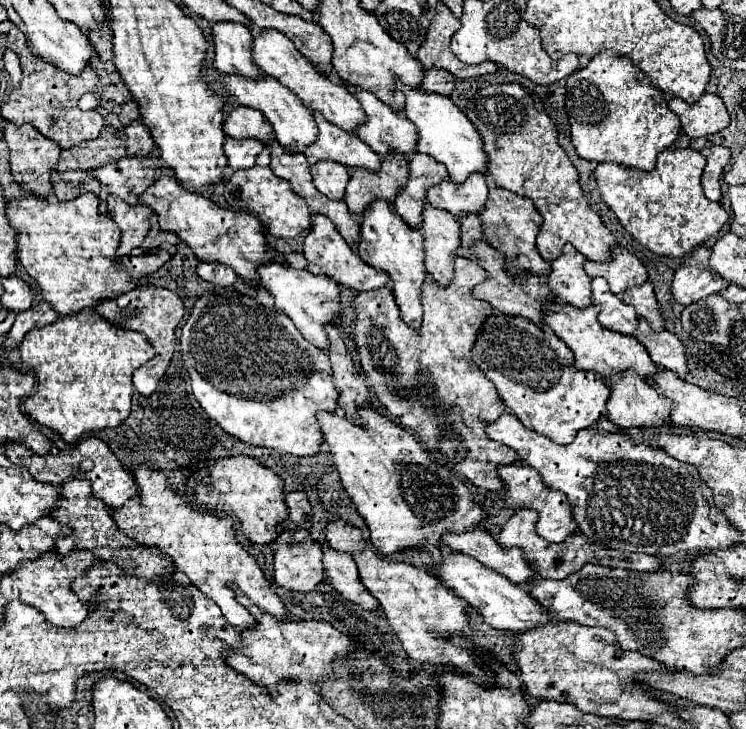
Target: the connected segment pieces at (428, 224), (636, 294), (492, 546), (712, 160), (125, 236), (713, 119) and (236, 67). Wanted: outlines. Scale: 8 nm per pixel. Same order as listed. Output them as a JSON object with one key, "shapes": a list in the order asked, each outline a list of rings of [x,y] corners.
{"shapes":[[[[425,200],[421,226],[423,248],[425,248],[425,268],[433,280],[441,286],[449,284],[453,278],[453,256],[461,244],[459,222],[447,210],[437,210]]],[[[645,282],[641,286],[633,286],[633,288],[625,290],[621,294],[621,300],[625,304],[635,306],[637,314],[641,318],[645,318],[653,330],[663,330],[663,320],[661,320],[661,314],[659,314],[659,306],[657,306],[651,282]]],[[[471,528],[465,532],[445,532],[441,542],[455,552],[463,552],[483,566],[503,574],[515,584],[523,584],[535,578],[535,570],[523,560],[523,552],[517,548],[501,548],[499,542],[483,528]]],[[[709,146],[703,150],[705,158],[707,158],[707,166],[703,170],[703,178],[701,178],[701,184],[703,184],[703,190],[705,190],[705,196],[713,202],[719,202],[721,198],[721,186],[719,186],[719,176],[725,168],[725,164],[729,162],[729,148],[725,146]]],[[[109,195],[107,200],[111,200],[114,209],[113,220],[121,228],[121,242],[117,248],[117,258],[121,258],[129,254],[133,248],[141,246],[145,234],[150,230],[151,216],[147,216],[147,206],[131,206],[113,195]]],[[[705,92],[695,104],[687,104],[681,98],[671,98],[669,108],[679,116],[681,128],[689,138],[717,134],[729,126],[729,114],[725,110],[725,104],[715,94]]],[[[215,22],[213,24],[213,46],[215,46],[215,68],[227,74],[259,76],[259,68],[251,60],[251,32],[241,22]]]]}

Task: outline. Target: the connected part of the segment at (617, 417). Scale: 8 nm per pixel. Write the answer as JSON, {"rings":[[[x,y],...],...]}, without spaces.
{"rings":[[[623,370],[621,374],[607,380],[607,386],[611,390],[611,396],[607,400],[607,418],[621,426],[621,428],[649,428],[649,426],[661,426],[669,418],[669,406],[671,402],[657,392],[657,388],[649,386],[639,374],[633,370]]]}

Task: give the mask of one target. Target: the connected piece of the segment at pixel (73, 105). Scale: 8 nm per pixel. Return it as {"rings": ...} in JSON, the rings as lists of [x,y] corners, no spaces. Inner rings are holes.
{"rings":[[[11,26],[7,34],[7,48],[19,54],[21,66],[23,66],[23,84],[17,86],[7,102],[1,106],[1,114],[5,120],[15,124],[31,122],[45,138],[57,142],[61,148],[71,148],[81,140],[97,138],[103,126],[103,116],[97,110],[83,112],[79,110],[77,102],[85,92],[93,92],[99,88],[99,74],[89,64],[79,76],[65,74],[65,70],[59,70],[57,66],[51,66],[49,62],[43,62],[41,58],[35,58],[25,42],[25,36],[17,26]]]}

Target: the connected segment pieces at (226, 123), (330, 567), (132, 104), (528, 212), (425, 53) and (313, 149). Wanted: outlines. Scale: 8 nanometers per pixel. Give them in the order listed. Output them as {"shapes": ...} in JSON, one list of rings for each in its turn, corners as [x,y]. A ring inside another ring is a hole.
{"shapes":[[[[243,106],[229,112],[229,116],[223,120],[223,132],[231,138],[257,138],[261,142],[275,138],[269,120],[259,110]]],[[[323,544],[323,570],[325,570],[325,576],[331,582],[331,586],[337,592],[341,592],[343,598],[359,604],[365,610],[379,608],[379,602],[361,584],[357,566],[355,566],[351,554],[335,552],[331,546]]],[[[131,98],[129,102],[125,102],[123,106],[121,106],[121,112],[119,112],[119,118],[121,118],[121,122],[123,122],[123,126],[127,126],[127,124],[131,124],[133,120],[139,120],[141,118],[141,112],[139,112],[139,104]]],[[[493,186],[493,188],[489,188],[489,198],[485,200],[485,210],[481,214],[477,214],[477,218],[483,224],[485,240],[493,248],[497,248],[505,256],[509,256],[517,264],[519,270],[527,270],[537,276],[549,274],[549,268],[551,268],[549,262],[545,262],[535,248],[535,238],[539,234],[539,226],[541,226],[543,218],[537,212],[537,208],[531,204],[529,198],[513,194],[511,190],[505,190],[505,188]]],[[[439,2],[437,14],[433,16],[431,26],[427,30],[427,38],[417,52],[417,60],[423,64],[423,68],[445,68],[455,78],[475,78],[479,74],[493,74],[499,68],[495,62],[463,64],[459,58],[455,58],[455,54],[449,50],[449,44],[457,28],[459,20],[443,2]]],[[[317,110],[313,112],[313,118],[317,122],[319,134],[317,140],[309,148],[305,148],[305,156],[309,158],[309,162],[335,160],[347,168],[379,170],[381,156],[369,150],[369,146],[365,146],[365,142],[361,142],[355,132],[339,130],[337,126],[327,122],[325,116]]]]}

